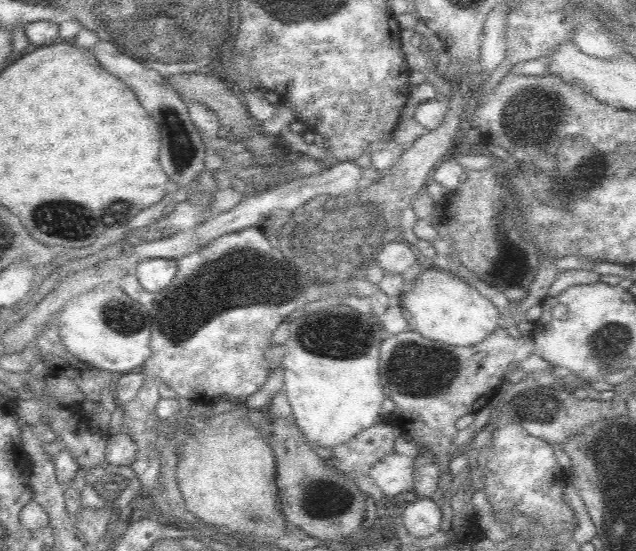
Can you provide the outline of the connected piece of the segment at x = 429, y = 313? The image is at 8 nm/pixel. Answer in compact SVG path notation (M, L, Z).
M425 263L422 272L414 280L405 281L402 285L401 308L408 330L452 346L474 346L488 338L501 324L499 310L470 282L450 274L447 266L446 270L436 268L440 266Z

